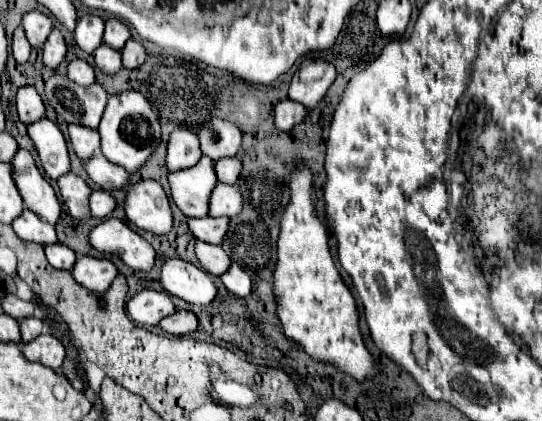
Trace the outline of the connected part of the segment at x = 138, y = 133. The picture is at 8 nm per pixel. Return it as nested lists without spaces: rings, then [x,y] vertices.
[[[126,90],[108,98],[108,106],[98,126],[100,132],[100,150],[112,162],[128,172],[136,172],[154,152],[160,142],[160,124],[158,116],[152,112],[150,102],[138,90]]]

